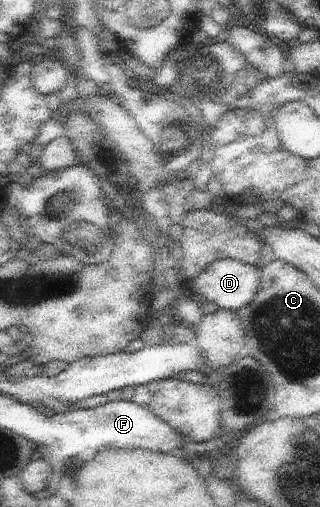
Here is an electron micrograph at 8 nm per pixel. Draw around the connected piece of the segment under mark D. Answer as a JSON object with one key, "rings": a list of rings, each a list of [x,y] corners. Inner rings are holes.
{"rings":[[[222,259],[209,264],[194,280],[189,281],[191,292],[200,301],[210,301],[220,308],[234,311],[240,310],[259,292],[262,271],[256,265],[238,259]]]}

